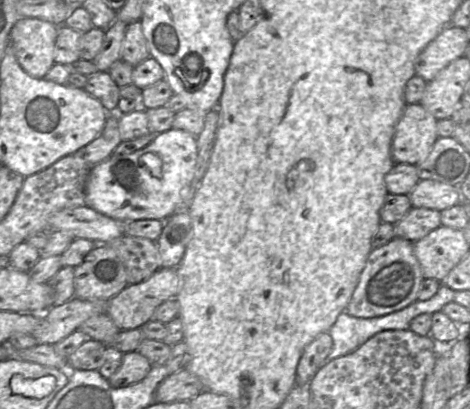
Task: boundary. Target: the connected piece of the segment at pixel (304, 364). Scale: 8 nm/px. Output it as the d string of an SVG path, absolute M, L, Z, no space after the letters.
M329 332L319 334L304 349L296 370L296 385L309 384L316 373L326 365L333 340Z

